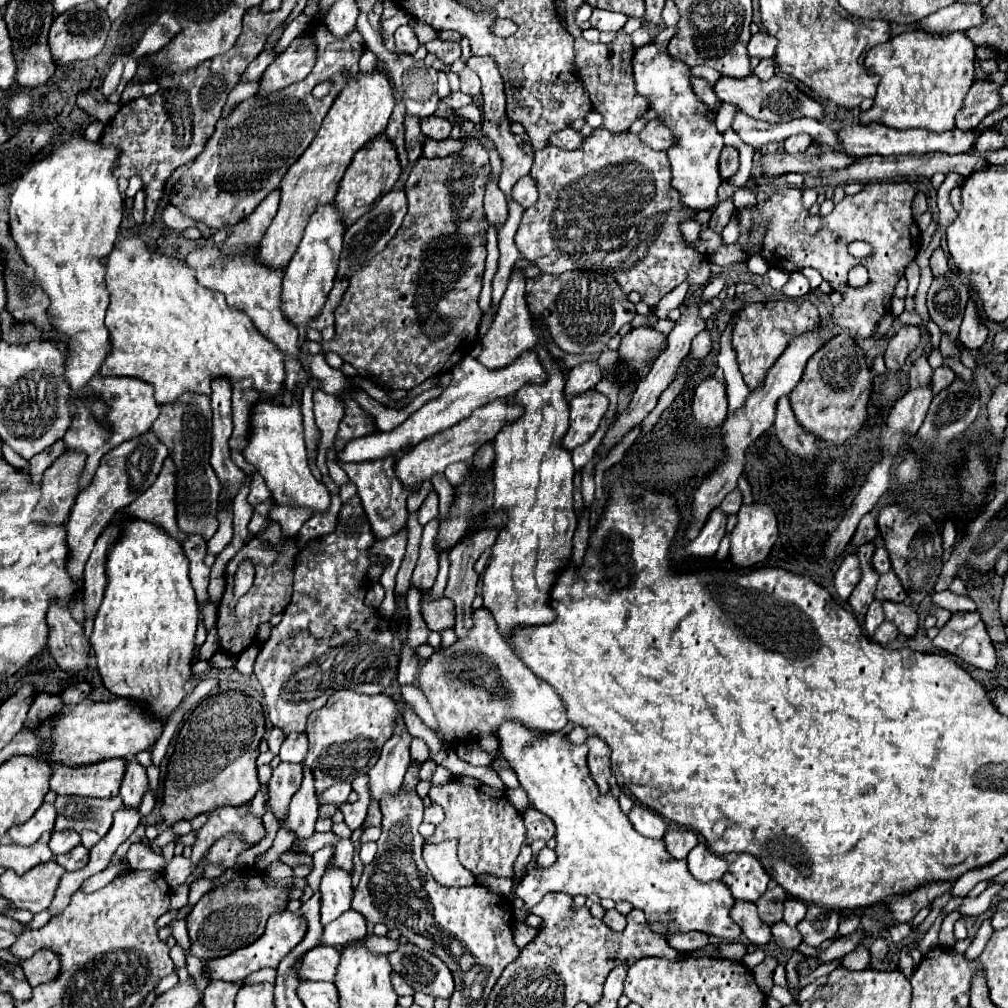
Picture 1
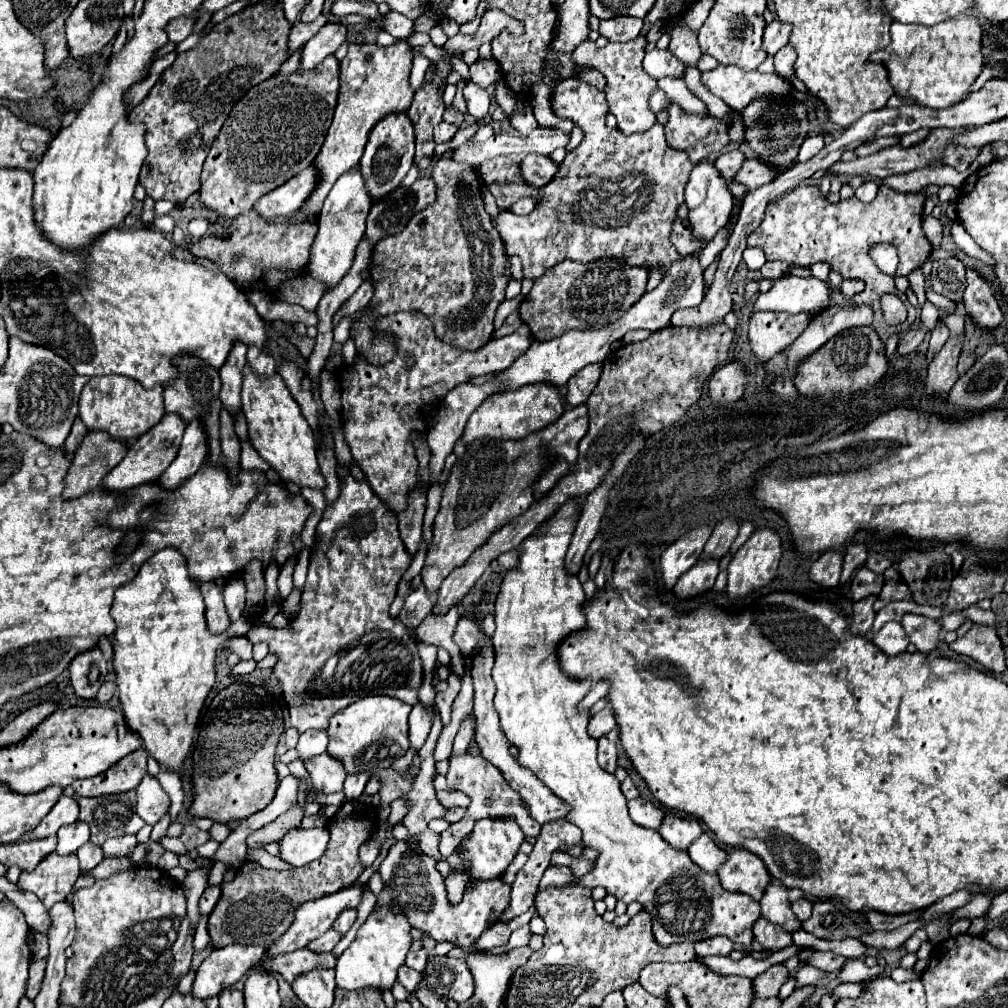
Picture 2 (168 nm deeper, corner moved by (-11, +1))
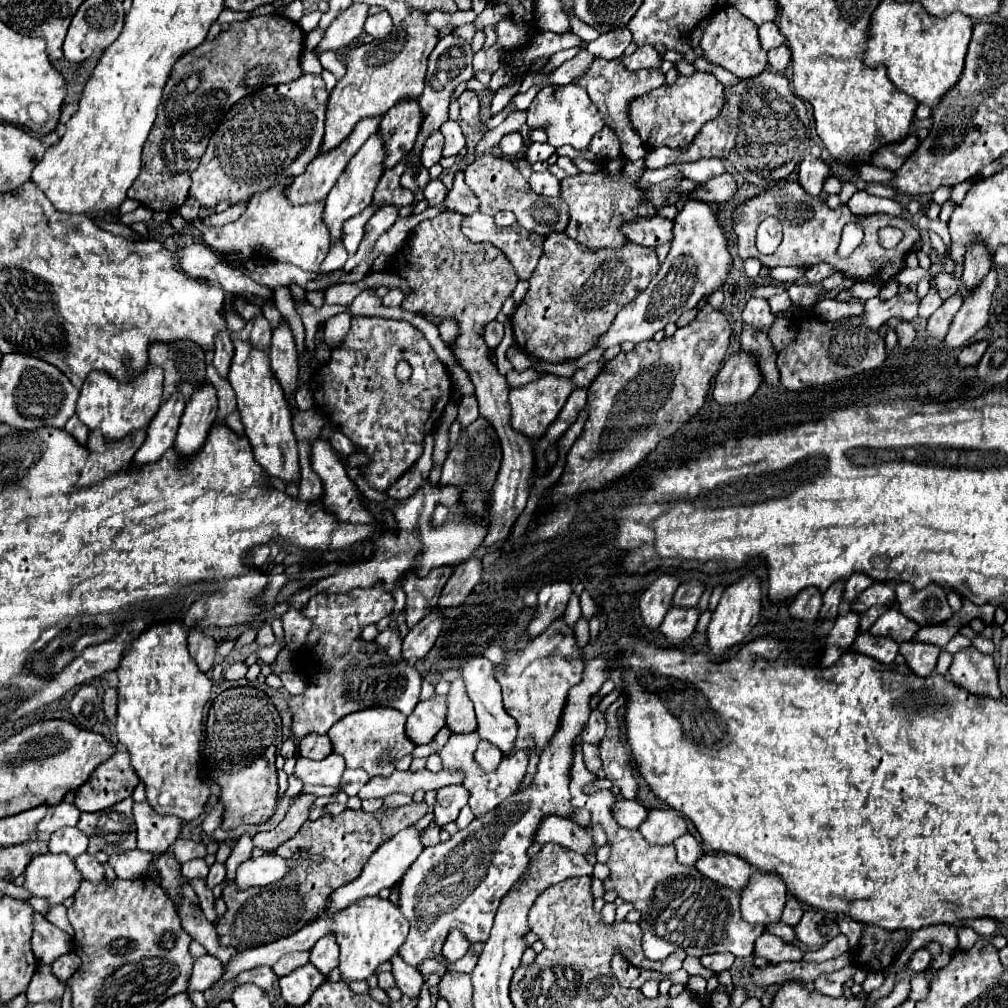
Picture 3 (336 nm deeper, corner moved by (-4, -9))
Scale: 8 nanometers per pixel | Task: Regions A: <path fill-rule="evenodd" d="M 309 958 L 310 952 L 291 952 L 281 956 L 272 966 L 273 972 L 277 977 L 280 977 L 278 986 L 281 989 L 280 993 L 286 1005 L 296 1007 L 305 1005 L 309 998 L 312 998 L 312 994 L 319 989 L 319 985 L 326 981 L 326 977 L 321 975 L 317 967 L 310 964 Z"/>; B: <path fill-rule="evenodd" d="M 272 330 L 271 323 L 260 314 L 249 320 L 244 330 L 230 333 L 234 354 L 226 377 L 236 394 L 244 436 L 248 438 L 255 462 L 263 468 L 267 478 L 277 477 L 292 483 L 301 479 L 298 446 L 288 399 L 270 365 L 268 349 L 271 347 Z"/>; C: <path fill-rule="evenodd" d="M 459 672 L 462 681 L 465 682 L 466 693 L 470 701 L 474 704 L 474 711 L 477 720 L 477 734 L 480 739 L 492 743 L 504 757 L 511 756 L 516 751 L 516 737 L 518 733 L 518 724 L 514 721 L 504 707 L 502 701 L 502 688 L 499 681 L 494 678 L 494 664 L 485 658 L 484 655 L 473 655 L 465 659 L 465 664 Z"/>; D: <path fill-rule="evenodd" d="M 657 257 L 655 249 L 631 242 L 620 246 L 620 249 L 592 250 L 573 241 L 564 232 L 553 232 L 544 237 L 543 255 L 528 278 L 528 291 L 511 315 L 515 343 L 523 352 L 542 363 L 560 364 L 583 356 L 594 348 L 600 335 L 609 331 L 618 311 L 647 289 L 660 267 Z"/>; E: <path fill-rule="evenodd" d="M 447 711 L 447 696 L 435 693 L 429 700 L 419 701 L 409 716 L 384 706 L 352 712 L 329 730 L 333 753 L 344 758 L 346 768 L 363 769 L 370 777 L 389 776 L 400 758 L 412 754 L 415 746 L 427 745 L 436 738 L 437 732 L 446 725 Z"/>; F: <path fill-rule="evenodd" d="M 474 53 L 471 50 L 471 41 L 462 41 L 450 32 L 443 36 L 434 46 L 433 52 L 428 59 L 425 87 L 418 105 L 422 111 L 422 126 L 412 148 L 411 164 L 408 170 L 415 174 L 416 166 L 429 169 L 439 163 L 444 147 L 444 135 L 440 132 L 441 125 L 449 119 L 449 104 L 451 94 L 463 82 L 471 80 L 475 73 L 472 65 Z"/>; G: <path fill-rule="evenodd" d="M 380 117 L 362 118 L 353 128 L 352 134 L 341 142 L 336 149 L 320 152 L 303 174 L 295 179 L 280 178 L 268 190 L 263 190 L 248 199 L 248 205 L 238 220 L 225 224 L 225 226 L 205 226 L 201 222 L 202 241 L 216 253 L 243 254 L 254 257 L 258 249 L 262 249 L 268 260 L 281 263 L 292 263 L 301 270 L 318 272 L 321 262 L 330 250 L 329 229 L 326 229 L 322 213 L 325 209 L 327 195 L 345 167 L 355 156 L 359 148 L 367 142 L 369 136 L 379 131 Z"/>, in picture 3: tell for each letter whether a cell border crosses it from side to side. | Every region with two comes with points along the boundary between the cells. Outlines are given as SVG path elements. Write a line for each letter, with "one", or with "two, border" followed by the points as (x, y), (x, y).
A: two, border (309, 963), (299, 965), (280, 977)
B: two, border (232, 339), (247, 339), (253, 346), (267, 351)
C: one
D: one
E: two, border (408, 716), (405, 720), (405, 733), (416, 745)
F: two, border (439, 131), (433, 131), (423, 142), (419, 152), (419, 165)
G: two, border (294, 179), (285, 190), (285, 195), (290, 201), (295, 204), (321, 199), (323, 201)

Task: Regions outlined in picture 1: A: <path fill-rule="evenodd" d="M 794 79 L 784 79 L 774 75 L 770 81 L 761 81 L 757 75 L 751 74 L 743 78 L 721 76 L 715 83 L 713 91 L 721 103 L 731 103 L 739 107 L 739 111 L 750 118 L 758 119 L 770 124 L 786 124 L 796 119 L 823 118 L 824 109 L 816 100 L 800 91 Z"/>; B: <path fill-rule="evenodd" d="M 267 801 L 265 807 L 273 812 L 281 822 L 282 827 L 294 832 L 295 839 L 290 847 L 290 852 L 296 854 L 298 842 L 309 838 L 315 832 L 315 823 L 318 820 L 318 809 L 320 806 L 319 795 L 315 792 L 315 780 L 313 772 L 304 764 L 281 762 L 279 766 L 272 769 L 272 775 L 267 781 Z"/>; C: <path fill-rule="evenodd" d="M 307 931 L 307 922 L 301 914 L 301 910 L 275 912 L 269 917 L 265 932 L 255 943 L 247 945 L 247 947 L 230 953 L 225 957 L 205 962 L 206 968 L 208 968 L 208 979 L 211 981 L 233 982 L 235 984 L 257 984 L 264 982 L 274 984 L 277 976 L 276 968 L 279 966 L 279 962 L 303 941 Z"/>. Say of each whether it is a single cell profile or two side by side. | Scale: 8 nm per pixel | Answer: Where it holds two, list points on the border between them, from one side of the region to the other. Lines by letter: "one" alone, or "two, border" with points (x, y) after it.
A: one
B: two, border (303, 765), (300, 785), (290, 799), (288, 812), (282, 822)
C: two, border (275, 969), (263, 967), (255, 970), (243, 982)

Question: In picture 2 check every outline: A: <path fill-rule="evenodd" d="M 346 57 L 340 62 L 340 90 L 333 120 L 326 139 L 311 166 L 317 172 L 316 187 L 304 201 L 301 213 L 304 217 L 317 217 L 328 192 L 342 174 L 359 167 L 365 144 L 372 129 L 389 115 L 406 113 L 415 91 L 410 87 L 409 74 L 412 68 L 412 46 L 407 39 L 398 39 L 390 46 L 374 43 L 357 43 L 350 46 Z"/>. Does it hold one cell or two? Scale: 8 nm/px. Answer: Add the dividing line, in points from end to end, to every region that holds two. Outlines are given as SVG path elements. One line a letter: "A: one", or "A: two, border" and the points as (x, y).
A: one

